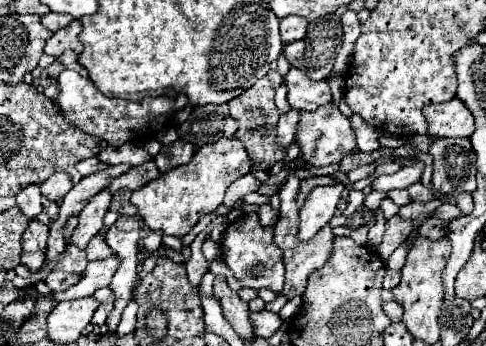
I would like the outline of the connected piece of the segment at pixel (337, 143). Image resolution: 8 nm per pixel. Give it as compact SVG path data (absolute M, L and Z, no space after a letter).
M326 104L314 112L300 112L300 122L294 140L300 146L298 158L304 162L304 168L324 168L330 164L338 164L348 152L356 148L356 138L354 130L350 128L350 120L334 104Z

